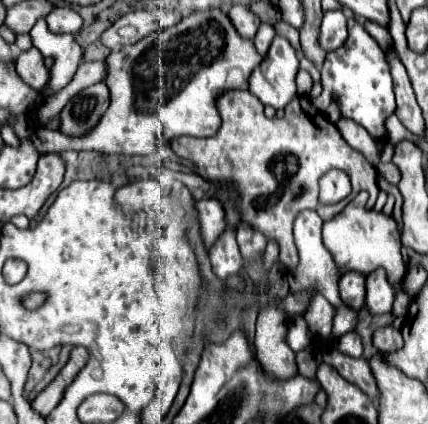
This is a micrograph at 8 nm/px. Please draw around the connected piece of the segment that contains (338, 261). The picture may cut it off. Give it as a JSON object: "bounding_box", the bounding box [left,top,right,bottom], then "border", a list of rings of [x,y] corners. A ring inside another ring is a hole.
{"bounding_box":[322,194,410,314],"border":[[[358,194],[338,216],[322,224],[322,242],[328,248],[330,256],[334,258],[334,264],[340,268],[340,274],[344,272],[362,272],[370,274],[376,268],[384,268],[390,284],[396,288],[396,302],[392,306],[392,314],[402,314],[402,310],[408,310],[410,296],[400,288],[400,282],[406,274],[406,264],[402,260],[400,248],[400,234],[394,218],[384,216],[376,210],[366,210],[366,196]]]}

